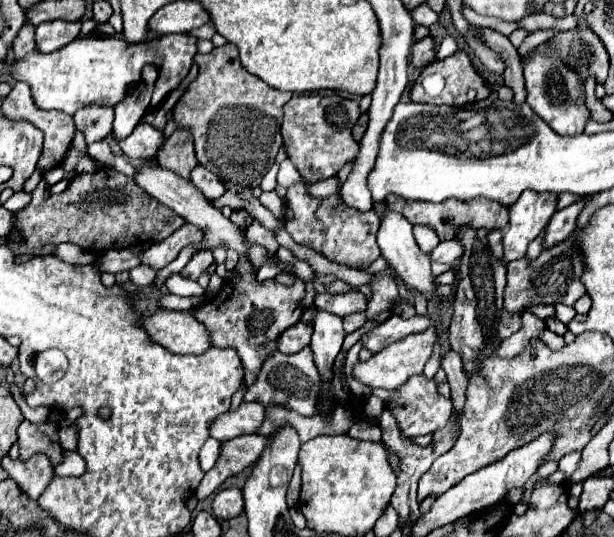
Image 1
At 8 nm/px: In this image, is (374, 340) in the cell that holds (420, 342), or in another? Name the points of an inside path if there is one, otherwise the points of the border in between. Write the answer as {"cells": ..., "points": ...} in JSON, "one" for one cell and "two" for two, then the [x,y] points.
{"cells":"two","points":[[373,354],[384,349],[386,345],[399,341],[406,335],[419,333],[435,325]]}

